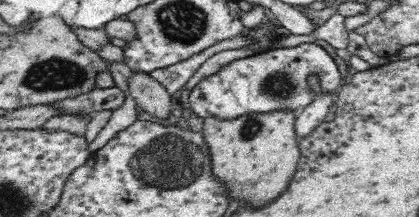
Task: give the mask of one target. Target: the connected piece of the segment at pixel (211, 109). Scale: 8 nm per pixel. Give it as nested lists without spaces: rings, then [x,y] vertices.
[[[301,43],[297,47],[281,47],[272,49],[259,56],[249,56],[245,59],[232,61],[231,64],[221,69],[216,75],[207,77],[206,80],[200,81],[188,94],[185,95],[185,104],[197,115],[204,117],[217,116],[219,118],[236,118],[239,114],[251,112],[268,112],[275,109],[291,109],[300,112],[305,106],[315,99],[317,93],[311,92],[306,86],[306,77],[314,73],[320,76],[322,86],[321,92],[335,91],[339,85],[341,73],[333,57],[315,43]]]

